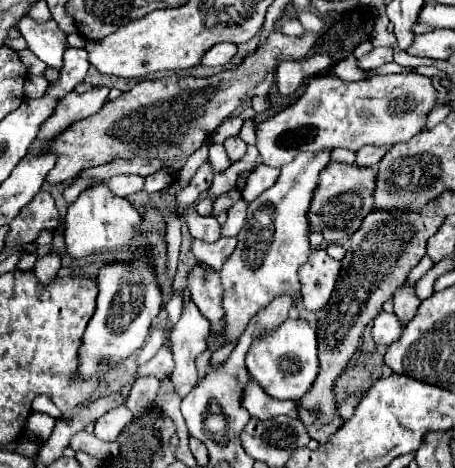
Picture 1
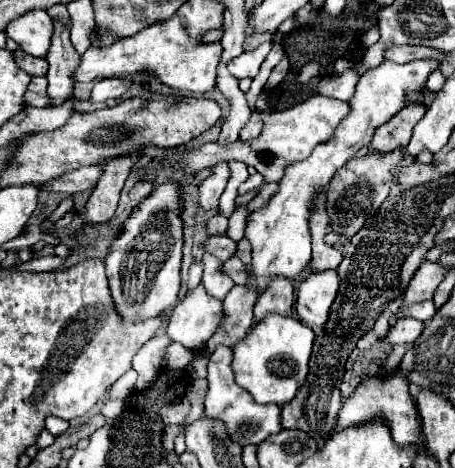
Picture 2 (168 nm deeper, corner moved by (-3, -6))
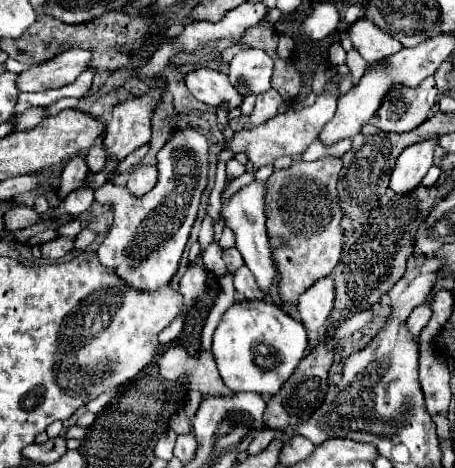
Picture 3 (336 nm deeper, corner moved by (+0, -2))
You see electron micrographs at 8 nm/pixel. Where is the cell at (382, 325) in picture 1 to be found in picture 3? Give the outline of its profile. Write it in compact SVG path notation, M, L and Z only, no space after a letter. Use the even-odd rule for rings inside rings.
M428 304L416 308L416 310L410 314L410 318L408 318L408 330L412 332L412 336L418 336L418 334L422 332L422 328L428 324L430 316L432 316L432 308L430 308Z

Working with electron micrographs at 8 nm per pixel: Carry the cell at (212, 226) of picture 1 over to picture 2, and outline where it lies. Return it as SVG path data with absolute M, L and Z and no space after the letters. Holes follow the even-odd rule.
M213 234L213 236L207 236L207 238L205 238L203 250L205 250L207 254L217 256L219 260L227 260L227 256L235 254L237 244L235 244L227 234Z

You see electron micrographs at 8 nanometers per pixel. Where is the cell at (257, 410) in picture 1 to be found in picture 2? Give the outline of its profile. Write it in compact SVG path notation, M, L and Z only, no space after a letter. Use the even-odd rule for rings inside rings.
M219 344L211 352L207 380L209 380L209 392L207 392L207 398L205 398L205 416L221 418L225 422L225 428L227 428L229 436L235 442L239 442L243 446L259 444L269 434L283 430L283 426L281 426L281 408L277 404L265 404L265 406L257 404L253 400L253 396L235 382L233 368L231 368L231 348L229 346Z

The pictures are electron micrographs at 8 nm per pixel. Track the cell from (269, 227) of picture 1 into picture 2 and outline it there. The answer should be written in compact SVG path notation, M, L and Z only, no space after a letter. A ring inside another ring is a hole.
M383 60L377 68L367 70L355 90L355 96L349 100L351 112L335 130L335 138L319 144L307 160L293 162L285 168L285 176L279 182L277 192L271 200L249 214L245 224L245 238L251 244L251 264L249 276L255 280L257 296L261 296L269 282L275 276L283 276L287 280L301 278L303 270L311 262L311 230L309 218L315 212L315 200L329 186L335 172L355 156L355 152L371 142L373 132L385 124L393 114L397 114L403 106L403 96L407 90L421 90L427 82L429 72L439 66L435 60L415 60L409 64L397 64Z

